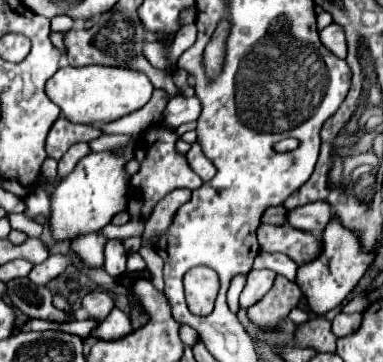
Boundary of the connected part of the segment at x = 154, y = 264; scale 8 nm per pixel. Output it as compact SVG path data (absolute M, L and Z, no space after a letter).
M143 246L139 250L139 254L143 256L143 260L147 262L147 270L151 274L151 282L157 290L163 290L163 260L159 258L159 254L153 250L153 246Z

